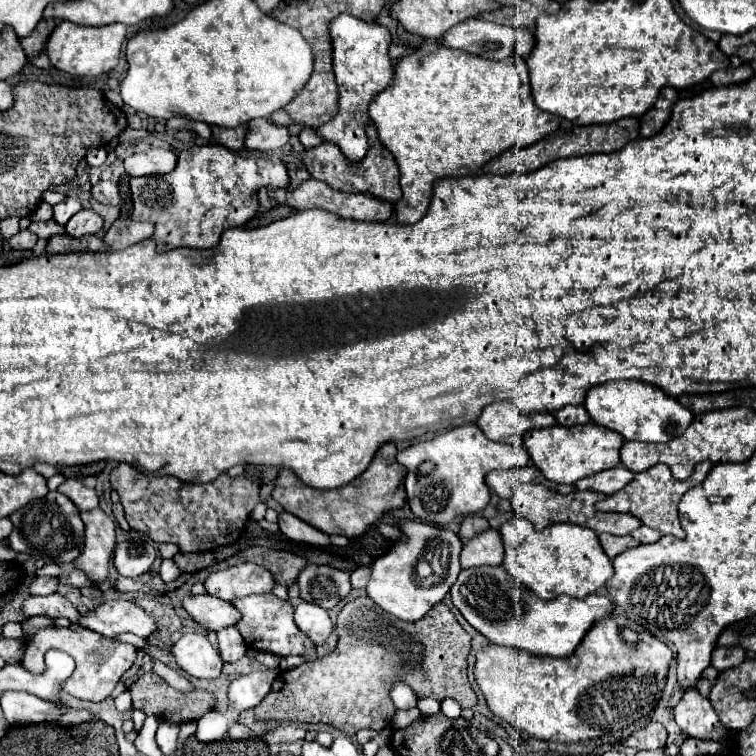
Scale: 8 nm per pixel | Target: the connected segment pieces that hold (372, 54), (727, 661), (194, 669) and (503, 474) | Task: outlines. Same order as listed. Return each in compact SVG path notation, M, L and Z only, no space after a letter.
M348 13L332 19L328 33L332 37L332 65L338 85L338 113L332 121L318 127L318 133L324 141L336 143L350 161L358 161L364 159L368 151L368 139L364 133L364 127L368 125L368 103L376 93L388 87L394 77L394 65L388 57L392 39L384 25L374 21L366 23Z
M716 647L712 653L712 665L718 671L736 667L744 659L746 659L746 651L742 651L742 647Z
M186 633L172 645L172 655L182 671L194 677L218 677L222 673L222 657L202 633Z
M528 465L522 469L496 469L486 475L486 483L490 489L494 489L502 499L510 499L512 489L520 483L530 483L538 477L538 483L548 483L546 477L538 471L538 467Z

